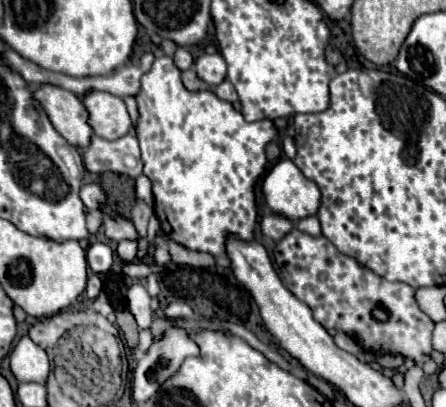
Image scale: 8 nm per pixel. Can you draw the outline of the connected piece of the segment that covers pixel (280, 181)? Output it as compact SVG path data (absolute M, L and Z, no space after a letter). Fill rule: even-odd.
M280 158L276 160L270 170L266 170L262 184L260 184L262 196L264 196L264 204L274 212L280 214L284 218L288 218L292 224L296 224L296 220L306 218L306 216L314 216L316 210L320 208L320 190L318 186L304 178L304 174L300 174L298 166L290 160L290 158Z

